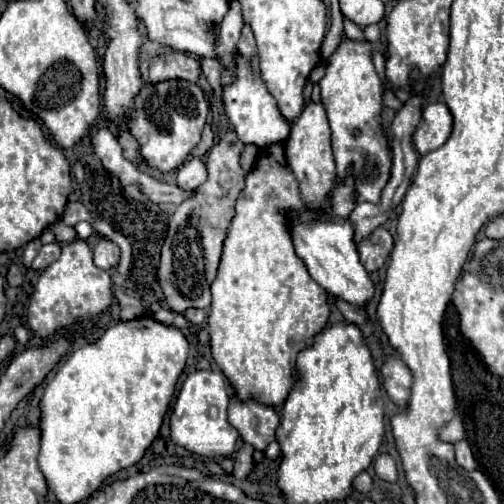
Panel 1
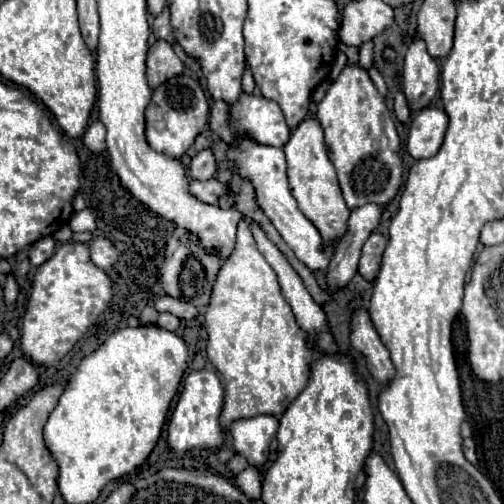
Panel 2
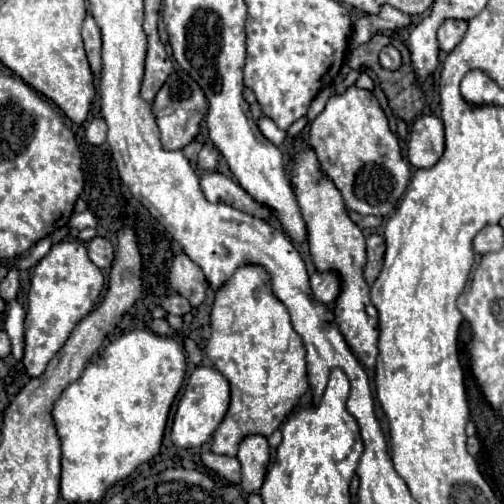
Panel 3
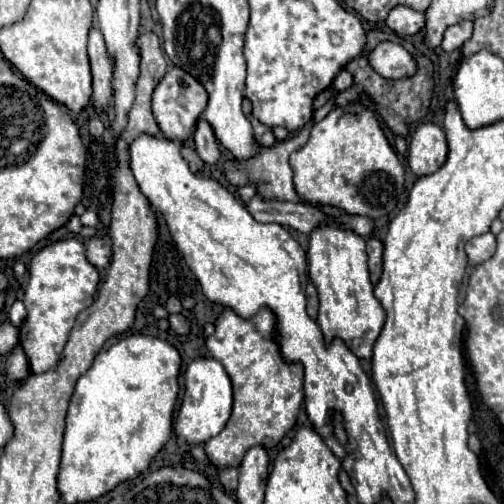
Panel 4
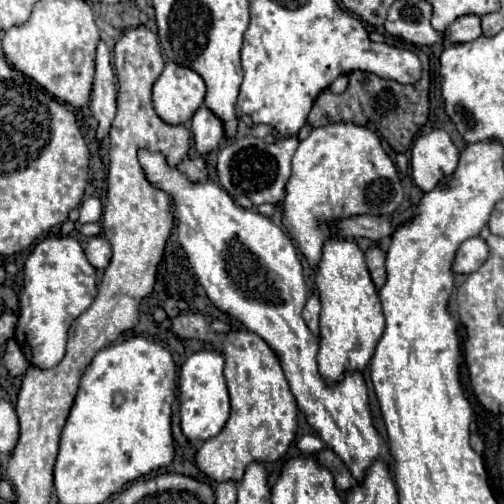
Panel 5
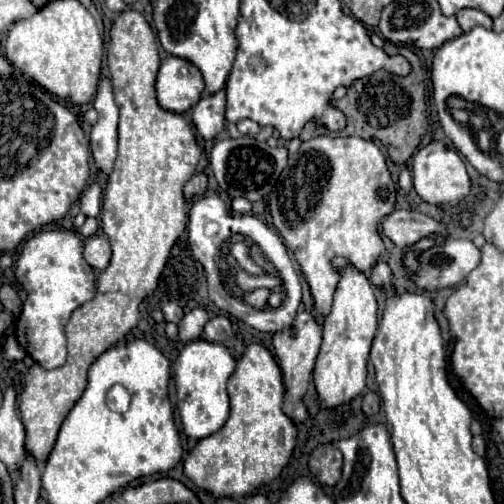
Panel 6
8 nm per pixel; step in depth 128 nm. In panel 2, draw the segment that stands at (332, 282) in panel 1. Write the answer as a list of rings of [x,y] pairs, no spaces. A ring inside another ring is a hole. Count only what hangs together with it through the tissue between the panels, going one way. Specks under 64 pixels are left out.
[[[238,140],[238,148],[228,150],[228,160],[238,168],[238,174],[242,178],[248,178],[256,190],[256,200],[262,208],[262,212],[268,216],[268,220],[278,228],[280,236],[284,242],[294,250],[296,258],[304,262],[312,272],[326,272],[328,264],[334,256],[336,242],[334,240],[324,240],[318,232],[318,228],[300,212],[294,196],[290,194],[288,188],[288,178],[286,178],[286,160],[284,152],[280,148],[272,146],[262,146],[254,140]]]

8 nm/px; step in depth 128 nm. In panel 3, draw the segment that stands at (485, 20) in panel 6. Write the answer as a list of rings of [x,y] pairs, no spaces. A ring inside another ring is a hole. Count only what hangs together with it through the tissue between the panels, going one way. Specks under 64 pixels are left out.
[[[444,20],[444,24],[438,28],[438,46],[444,52],[450,52],[464,36],[466,22],[464,20]]]

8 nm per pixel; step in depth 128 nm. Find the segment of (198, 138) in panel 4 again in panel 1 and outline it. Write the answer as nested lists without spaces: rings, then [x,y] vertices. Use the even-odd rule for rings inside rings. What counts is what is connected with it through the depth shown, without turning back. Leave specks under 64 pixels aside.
[[[190,158],[188,162],[184,162],[176,178],[182,190],[196,190],[204,180],[206,180],[206,166],[200,158]]]

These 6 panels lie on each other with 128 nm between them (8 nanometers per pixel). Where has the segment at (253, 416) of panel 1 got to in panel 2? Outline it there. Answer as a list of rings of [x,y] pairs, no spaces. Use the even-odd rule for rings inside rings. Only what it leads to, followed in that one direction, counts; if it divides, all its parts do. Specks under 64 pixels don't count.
[[[260,414],[254,418],[234,420],[230,426],[232,442],[238,454],[242,454],[250,466],[262,468],[268,460],[268,448],[278,430],[278,418]]]

